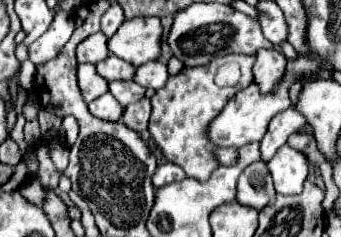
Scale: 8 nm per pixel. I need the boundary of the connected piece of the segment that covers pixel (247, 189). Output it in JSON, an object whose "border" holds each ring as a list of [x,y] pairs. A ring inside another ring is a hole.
{"border":[[[263,161],[251,163],[241,173],[239,185],[237,185],[237,201],[241,205],[253,207],[253,209],[263,209],[275,195],[277,193],[273,189],[271,173]]]}

